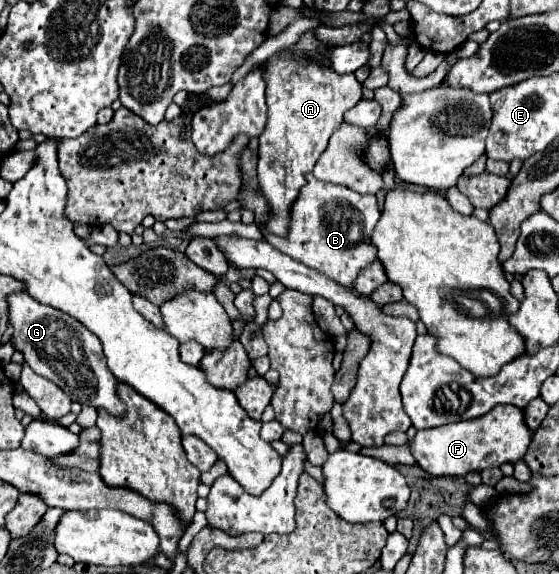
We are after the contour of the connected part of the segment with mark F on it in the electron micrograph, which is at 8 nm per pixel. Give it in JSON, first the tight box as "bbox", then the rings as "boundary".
{"bbox":[411,406,533,476],"boundary":[[[495,406],[491,414],[483,418],[471,418],[471,422],[457,422],[439,428],[417,430],[411,440],[411,452],[417,464],[431,476],[465,476],[471,470],[485,470],[501,466],[503,462],[519,462],[527,454],[533,430],[523,418],[523,410],[517,406]]]}

